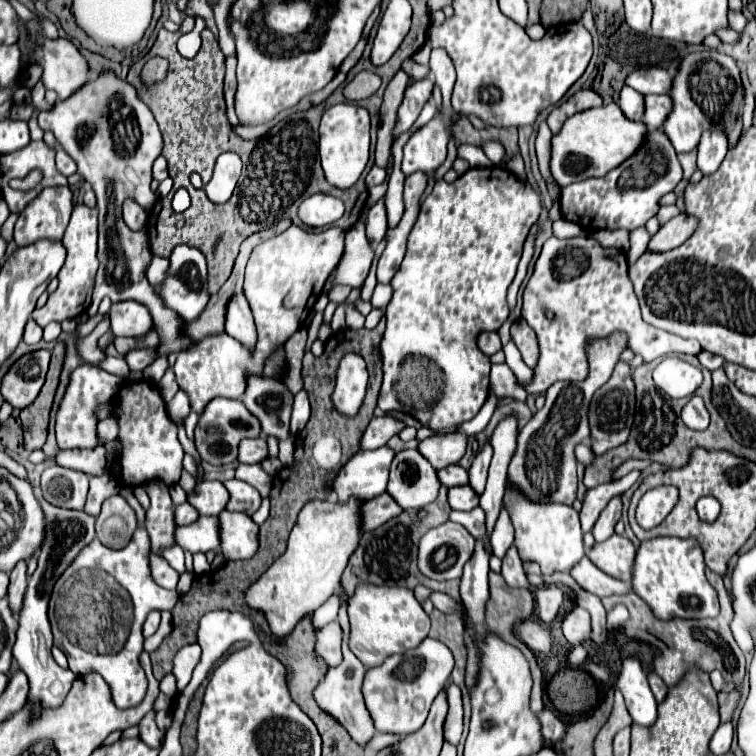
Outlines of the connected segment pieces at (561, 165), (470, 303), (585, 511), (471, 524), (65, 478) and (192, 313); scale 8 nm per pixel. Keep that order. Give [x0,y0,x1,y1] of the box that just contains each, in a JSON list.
[[550,102,648,186],[378,166,540,434],[580,470,640,532],[450,506,493,556],[42,466,88,510],[160,244,210,320]]

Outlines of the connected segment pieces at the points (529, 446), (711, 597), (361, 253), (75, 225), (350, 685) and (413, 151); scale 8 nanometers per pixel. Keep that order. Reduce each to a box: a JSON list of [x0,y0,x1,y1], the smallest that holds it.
[[508,332,626,506],[634,538,718,620],[338,226,374,290],[32,204,98,328],[314,606,376,746],[402,110,454,176]]

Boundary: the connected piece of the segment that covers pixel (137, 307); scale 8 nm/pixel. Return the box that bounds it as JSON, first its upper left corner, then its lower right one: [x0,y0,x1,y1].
[110,300,154,338]

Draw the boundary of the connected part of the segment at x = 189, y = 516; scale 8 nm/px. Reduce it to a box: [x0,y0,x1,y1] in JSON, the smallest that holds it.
[176,504,198,526]

